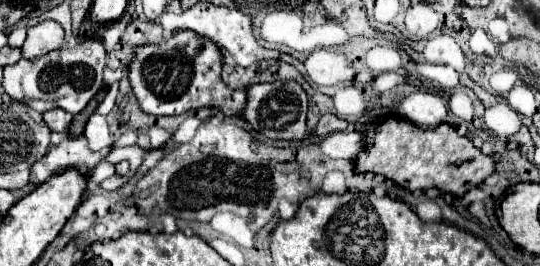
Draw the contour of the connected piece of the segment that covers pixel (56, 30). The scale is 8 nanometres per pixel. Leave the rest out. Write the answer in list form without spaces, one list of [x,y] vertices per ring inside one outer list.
[[[45,20],[27,30],[27,40],[21,48],[21,56],[23,58],[39,58],[39,56],[49,54],[63,46],[65,46],[63,28],[53,20]]]

